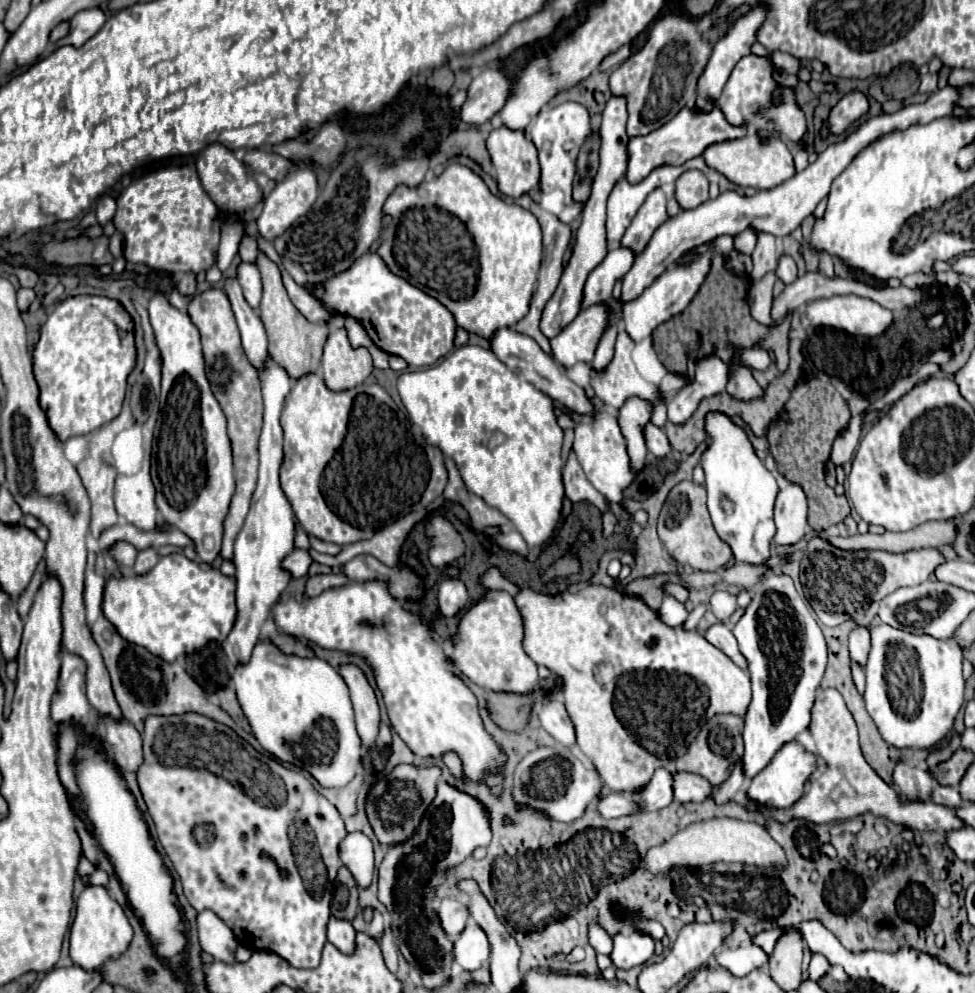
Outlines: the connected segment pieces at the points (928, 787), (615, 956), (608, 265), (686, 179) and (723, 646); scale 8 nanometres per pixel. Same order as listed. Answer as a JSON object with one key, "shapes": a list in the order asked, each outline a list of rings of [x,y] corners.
{"shapes":[[[[899,762],[893,770],[893,782],[907,800],[927,800],[933,790],[933,778],[927,770]]],[[[635,928],[627,934],[615,934],[613,940],[615,946],[609,956],[617,968],[641,966],[653,956],[655,950],[655,940],[651,940],[651,936],[643,936],[643,932],[635,932]]],[[[619,246],[615,250],[609,250],[605,260],[591,270],[585,282],[583,308],[611,300],[615,282],[623,280],[623,276],[631,270],[633,262],[635,262],[635,252],[631,252],[631,248]]],[[[687,170],[677,180],[675,198],[681,208],[697,208],[709,200],[709,182],[701,170]]],[[[713,624],[713,626],[709,626],[705,632],[703,632],[703,636],[705,636],[705,640],[709,642],[709,644],[713,644],[715,648],[719,648],[721,652],[725,652],[733,662],[737,662],[743,670],[747,668],[747,662],[745,662],[745,658],[741,656],[741,652],[739,652],[739,648],[737,648],[737,640],[735,640],[735,636],[733,636],[733,632],[725,626],[725,624]]]]}

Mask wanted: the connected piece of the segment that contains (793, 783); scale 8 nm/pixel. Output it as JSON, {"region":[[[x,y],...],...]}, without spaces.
{"region":[[[789,742],[773,756],[771,764],[767,768],[763,768],[763,772],[759,772],[755,776],[755,780],[751,780],[751,784],[745,792],[745,800],[747,802],[755,800],[757,804],[767,806],[767,808],[791,808],[791,804],[795,804],[801,798],[803,786],[811,778],[815,766],[817,766],[817,760],[811,752],[807,752],[797,742]]]}

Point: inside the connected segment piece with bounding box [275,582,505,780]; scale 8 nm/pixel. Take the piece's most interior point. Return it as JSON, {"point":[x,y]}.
{"point":[432,710]}

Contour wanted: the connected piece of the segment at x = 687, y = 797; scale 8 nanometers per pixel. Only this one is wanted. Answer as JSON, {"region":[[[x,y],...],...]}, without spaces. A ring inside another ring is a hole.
{"region":[[[669,770],[669,772],[671,776],[675,776],[675,800],[679,802],[701,802],[711,792],[711,784],[697,774],[679,770]]]}

